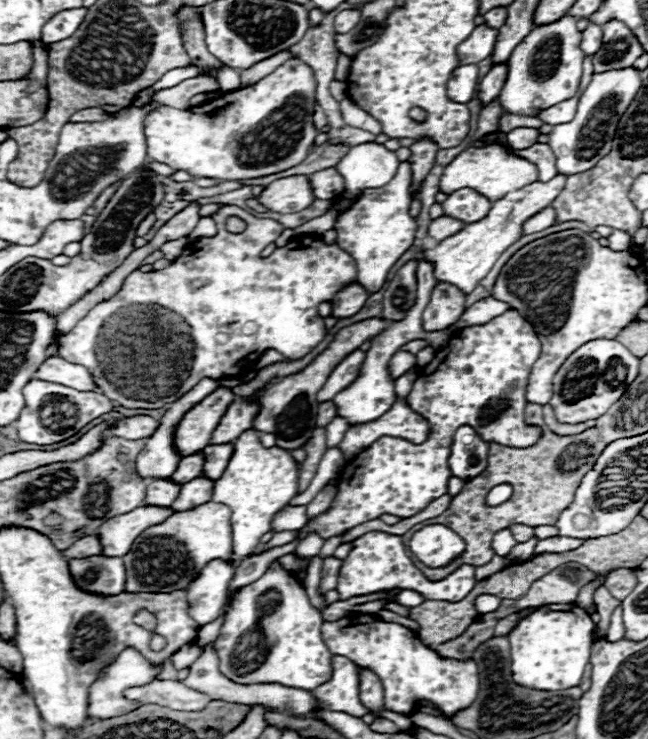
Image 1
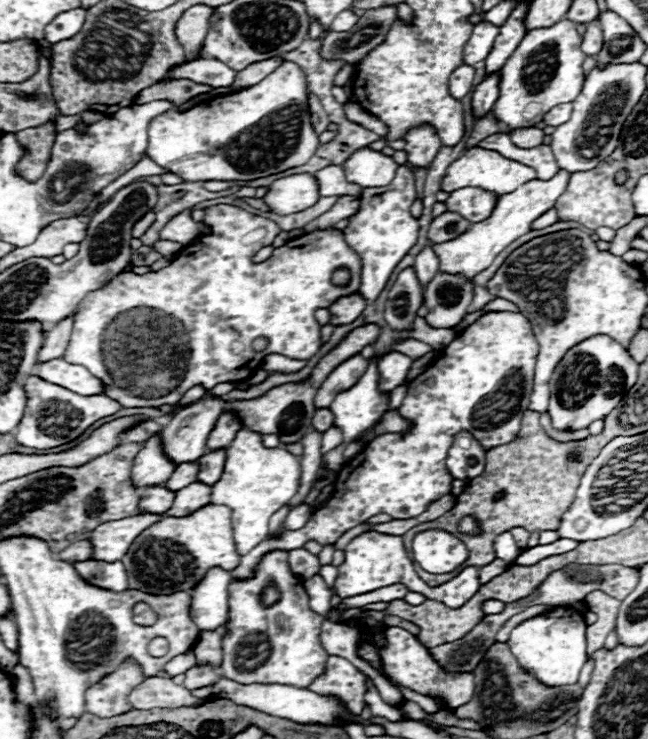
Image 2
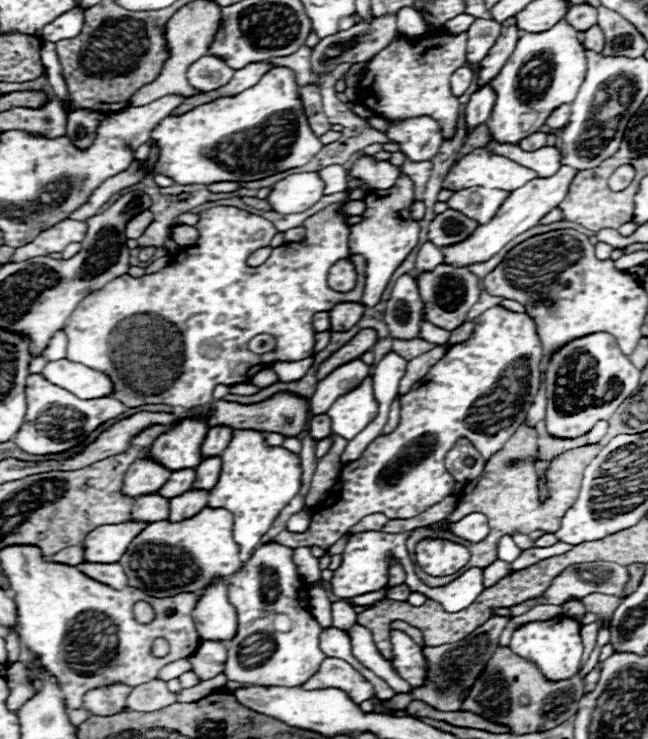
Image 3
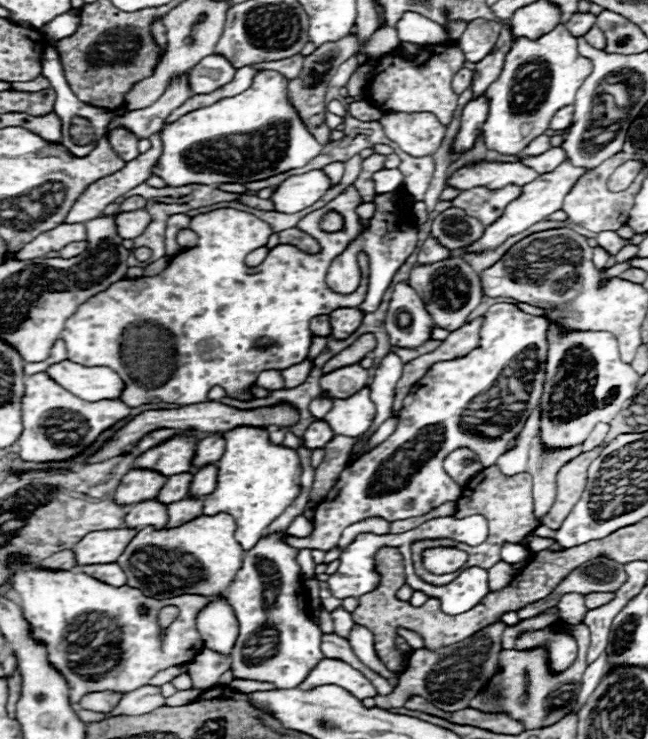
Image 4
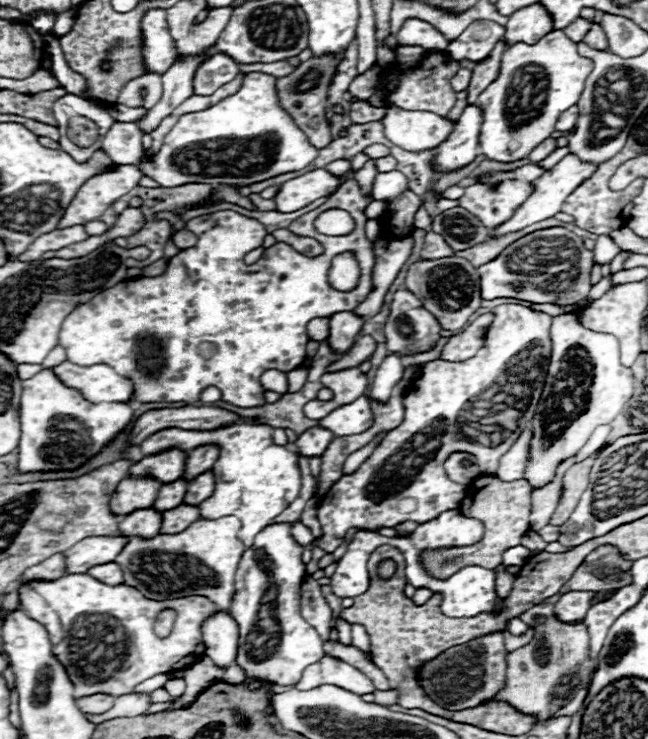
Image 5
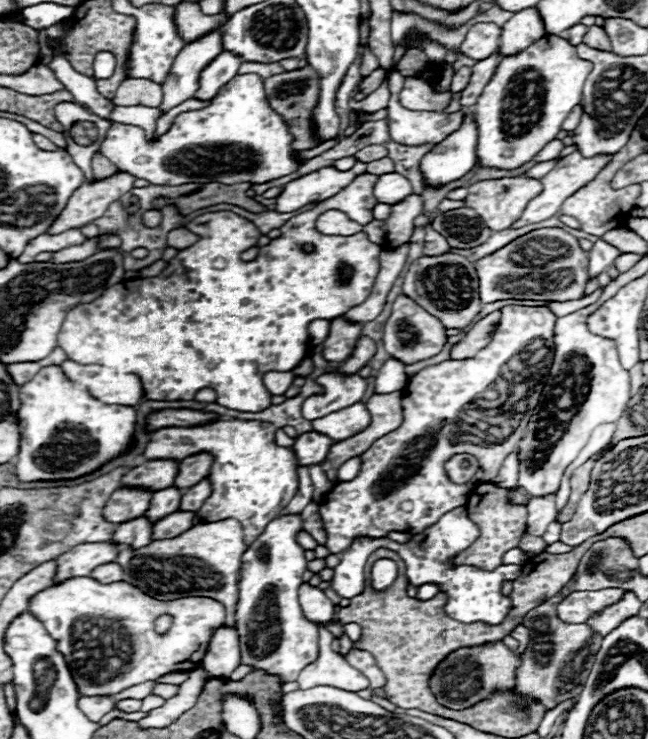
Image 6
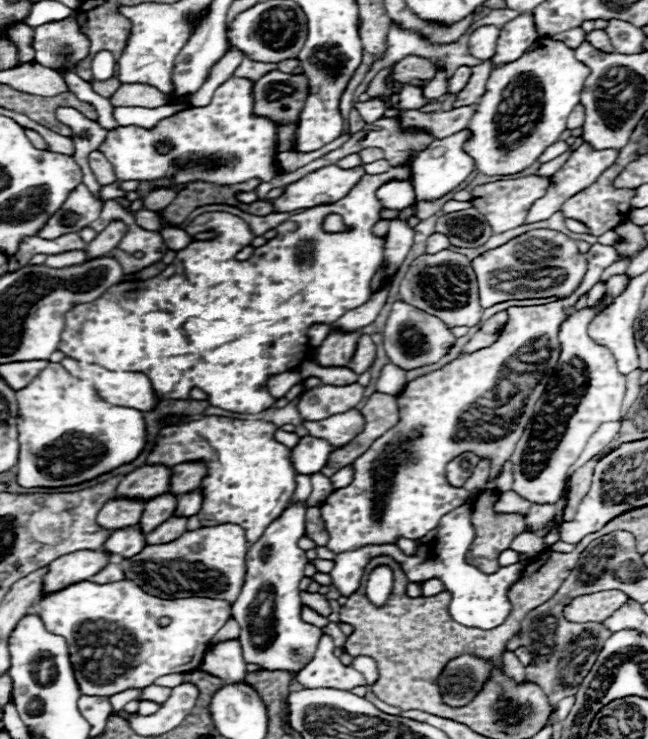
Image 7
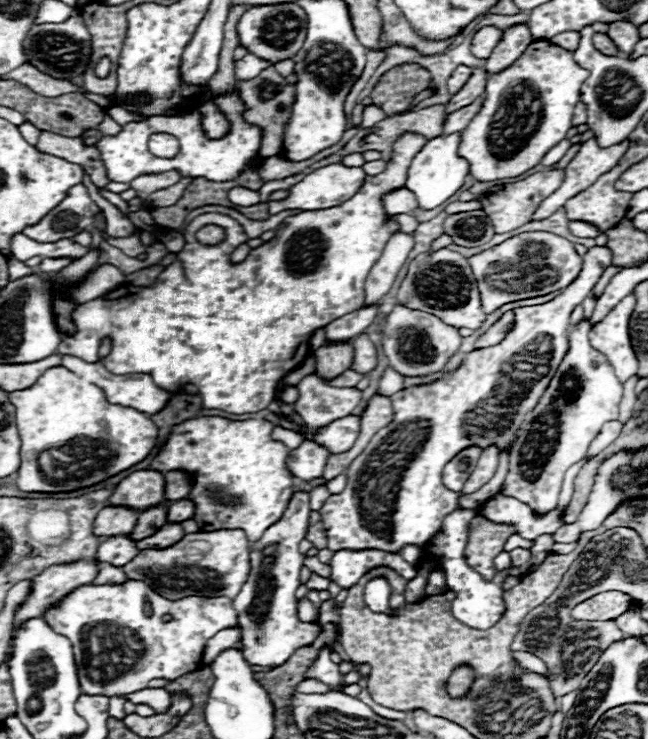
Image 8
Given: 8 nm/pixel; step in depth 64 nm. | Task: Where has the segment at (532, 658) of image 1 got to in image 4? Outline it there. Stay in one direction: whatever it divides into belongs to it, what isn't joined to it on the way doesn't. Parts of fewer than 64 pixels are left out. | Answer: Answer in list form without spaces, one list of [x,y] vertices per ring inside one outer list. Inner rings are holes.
[[[542,628],[534,632],[520,634],[516,640],[514,650],[532,650],[536,646],[542,646],[548,654],[548,666],[552,672],[564,672],[570,668],[578,656],[576,640],[564,632],[564,628]]]

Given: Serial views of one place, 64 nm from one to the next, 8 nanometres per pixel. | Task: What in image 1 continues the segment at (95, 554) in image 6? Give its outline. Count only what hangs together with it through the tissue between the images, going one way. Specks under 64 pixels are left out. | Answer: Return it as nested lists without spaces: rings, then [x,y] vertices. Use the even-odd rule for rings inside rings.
[[[138,506],[134,512],[128,512],[126,516],[114,516],[114,520],[106,520],[102,528],[98,528],[98,536],[104,546],[104,556],[124,556],[130,552],[132,542],[154,524],[164,522],[168,516],[172,516],[172,508],[156,508],[156,506]]]

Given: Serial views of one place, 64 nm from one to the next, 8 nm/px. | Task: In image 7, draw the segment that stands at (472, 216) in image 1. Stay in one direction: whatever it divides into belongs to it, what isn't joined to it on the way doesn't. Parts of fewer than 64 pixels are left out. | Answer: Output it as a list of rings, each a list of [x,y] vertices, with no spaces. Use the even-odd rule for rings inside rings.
[[[526,176],[526,178],[516,178],[516,180],[498,180],[498,182],[488,182],[480,184],[472,190],[472,206],[482,212],[486,222],[494,232],[506,232],[512,230],[520,224],[524,224],[528,208],[544,196],[548,188],[548,178],[542,176]]]

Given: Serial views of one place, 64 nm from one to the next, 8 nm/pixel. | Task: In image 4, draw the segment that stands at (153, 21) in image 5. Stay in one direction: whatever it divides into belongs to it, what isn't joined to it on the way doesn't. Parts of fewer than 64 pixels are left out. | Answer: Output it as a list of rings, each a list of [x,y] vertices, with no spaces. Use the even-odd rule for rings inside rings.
[[[156,20],[154,24],[152,24],[152,34],[154,34],[154,40],[158,42],[158,44],[162,44],[160,48],[162,48],[162,52],[166,50],[166,28],[164,28],[164,24],[162,24],[162,20]]]

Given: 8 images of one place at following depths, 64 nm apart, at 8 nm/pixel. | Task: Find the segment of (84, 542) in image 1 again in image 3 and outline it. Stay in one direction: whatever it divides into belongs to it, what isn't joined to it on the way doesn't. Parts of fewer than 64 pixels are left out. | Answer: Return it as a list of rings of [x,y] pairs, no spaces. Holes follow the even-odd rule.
[[[82,544],[74,546],[74,548],[64,548],[62,552],[50,556],[52,562],[62,562],[62,564],[68,564],[68,566],[76,566],[80,562],[84,562],[84,548]]]

